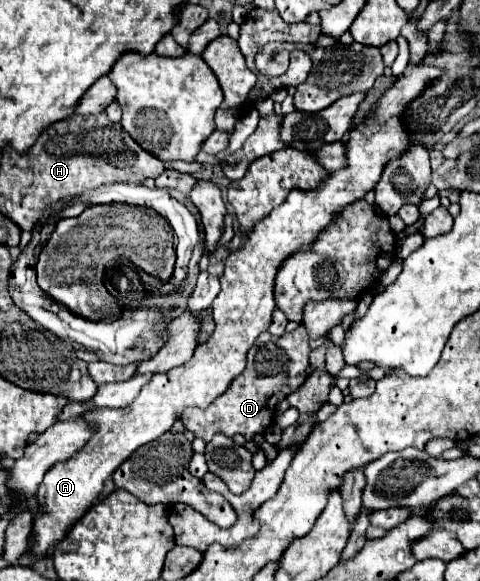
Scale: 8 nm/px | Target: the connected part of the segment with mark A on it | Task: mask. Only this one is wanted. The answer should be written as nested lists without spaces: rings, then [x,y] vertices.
[[[408,65],[404,69],[404,73],[396,79],[396,83],[382,95],[382,99],[378,99],[378,103],[374,105],[374,111],[366,117],[366,121],[358,123],[352,131],[350,137],[346,141],[346,167],[342,171],[334,171],[330,173],[326,179],[322,179],[322,183],[310,191],[302,191],[302,189],[292,189],[290,195],[286,197],[286,201],[278,207],[274,207],[264,219],[260,219],[258,223],[254,223],[252,231],[248,233],[248,239],[242,247],[234,249],[230,253],[230,257],[226,259],[226,269],[224,275],[220,277],[222,289],[218,293],[218,297],[212,303],[212,313],[214,313],[214,321],[216,321],[216,329],[212,333],[212,337],[204,343],[198,345],[192,359],[176,369],[170,369],[168,373],[156,373],[140,391],[140,395],[134,399],[132,405],[124,407],[124,409],[98,409],[98,411],[90,411],[86,415],[82,415],[84,419],[90,419],[90,423],[98,423],[94,429],[92,439],[88,441],[88,445],[78,451],[72,459],[64,461],[64,463],[56,463],[44,477],[40,489],[38,489],[38,501],[44,507],[46,513],[36,513],[34,519],[34,531],[32,531],[32,553],[36,555],[46,555],[46,551],[56,545],[58,541],[62,541],[68,533],[68,529],[90,509],[90,505],[94,505],[94,499],[98,499],[98,493],[102,491],[104,481],[116,471],[116,467],[120,467],[138,447],[158,439],[160,435],[164,435],[166,431],[172,429],[172,425],[180,419],[182,411],[186,407],[200,407],[206,409],[218,395],[222,395],[234,375],[240,375],[246,367],[246,353],[252,347],[252,343],[256,341],[256,337],[260,333],[264,333],[270,323],[272,323],[272,313],[276,309],[276,301],[274,301],[274,279],[278,269],[282,267],[282,263],[292,257],[294,253],[300,251],[308,251],[312,247],[312,243],[318,239],[318,235],[322,233],[322,229],[326,229],[328,225],[334,223],[334,219],[342,213],[342,209],[354,201],[364,199],[364,195],[368,191],[372,191],[386,167],[386,163],[398,159],[402,153],[408,151],[410,147],[410,131],[406,127],[406,107],[408,103],[414,101],[414,97],[418,97],[430,83],[432,79],[440,79],[442,77],[442,69],[430,67],[430,65]]]

